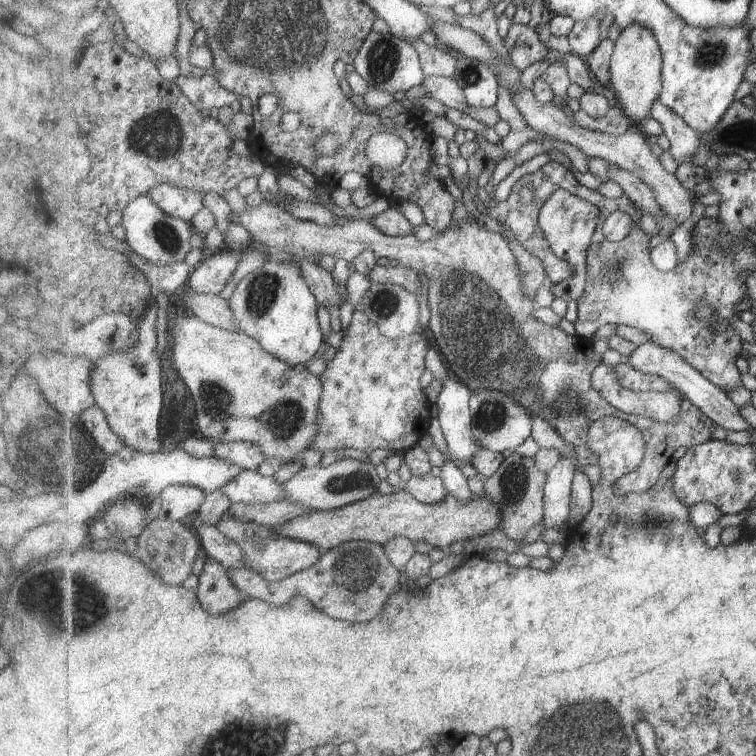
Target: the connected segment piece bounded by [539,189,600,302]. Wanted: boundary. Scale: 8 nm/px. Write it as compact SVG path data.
M565 189L555 191L541 208L539 226L543 229L545 238L550 242L552 251L573 268L573 275L570 278L550 285L555 297L569 302L578 301L585 294L588 281L588 250L599 225L599 208Z

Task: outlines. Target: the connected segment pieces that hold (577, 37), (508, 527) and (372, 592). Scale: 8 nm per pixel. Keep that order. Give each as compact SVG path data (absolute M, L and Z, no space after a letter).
M591 17L576 21L569 33L572 52L587 60L602 41L602 20Z
M515 452L506 454L501 468L486 479L486 496L495 501L502 512L499 528L509 538L518 543L533 526L543 525L545 512L544 488L547 473L538 467L534 457L525 457Z
M349 541L333 547L331 550L322 553L317 564L276 583L270 583L259 573L247 567L228 569L230 579L249 598L266 600L274 605L284 605L296 596L306 596L318 609L328 613L330 617L333 616L334 619L352 623L367 622L380 614L387 599L390 599L392 592L400 589L401 582L399 580L401 580L401 574L399 574L399 571L400 569L388 557L384 545L372 543L371 541Z

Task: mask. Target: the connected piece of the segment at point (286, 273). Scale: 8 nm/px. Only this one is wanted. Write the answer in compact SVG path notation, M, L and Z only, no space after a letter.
M267 261L259 270L248 274L237 284L228 301L238 324L237 330L256 338L269 354L289 364L308 364L323 346L324 332L318 317L320 306L297 261Z

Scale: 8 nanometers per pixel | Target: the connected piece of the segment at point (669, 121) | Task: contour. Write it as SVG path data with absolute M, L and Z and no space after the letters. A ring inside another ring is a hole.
M656 100L650 117L661 123L663 133L670 141L671 154L680 164L691 163L691 156L697 158L697 148L704 144L703 134L689 126L672 108Z

